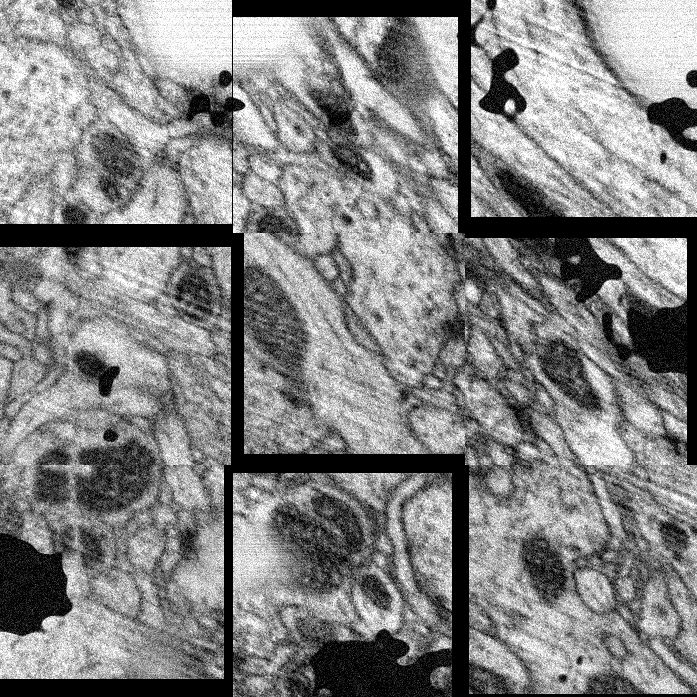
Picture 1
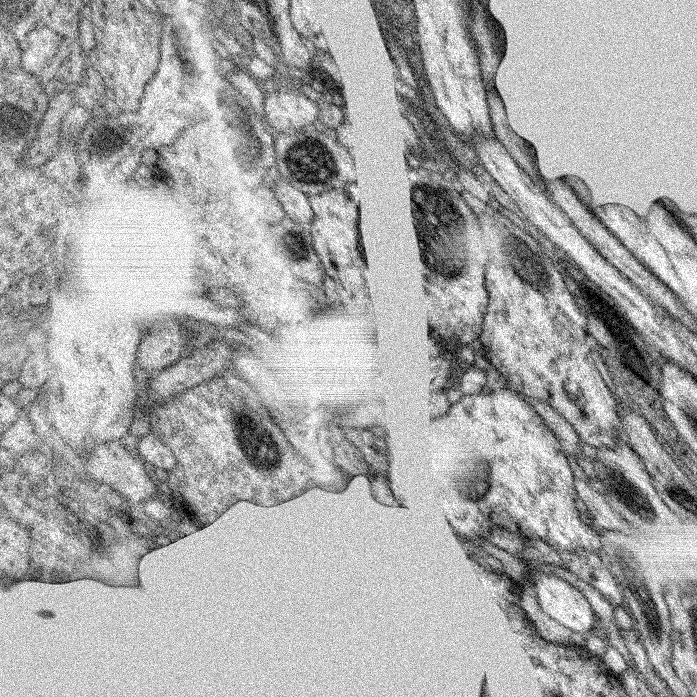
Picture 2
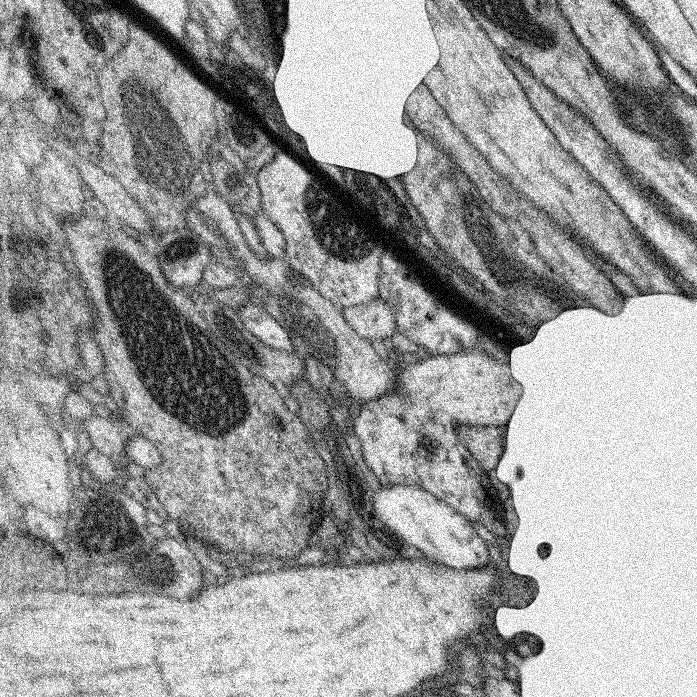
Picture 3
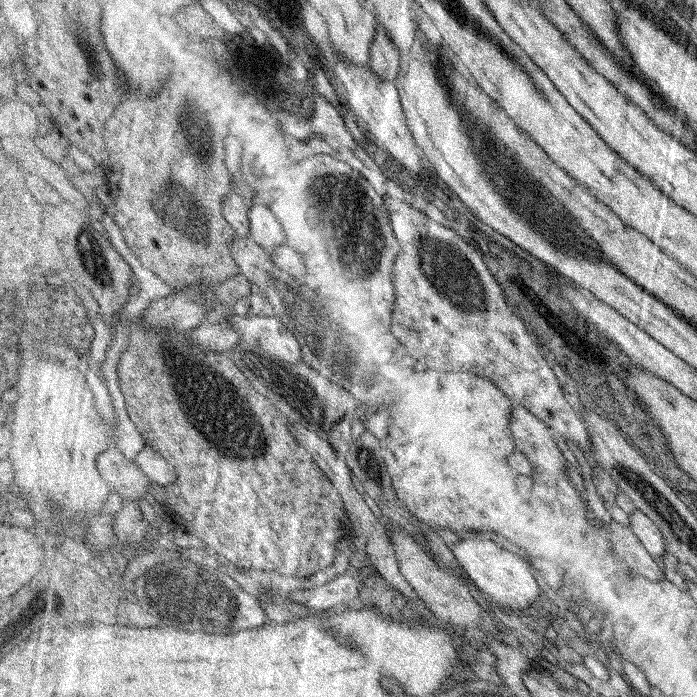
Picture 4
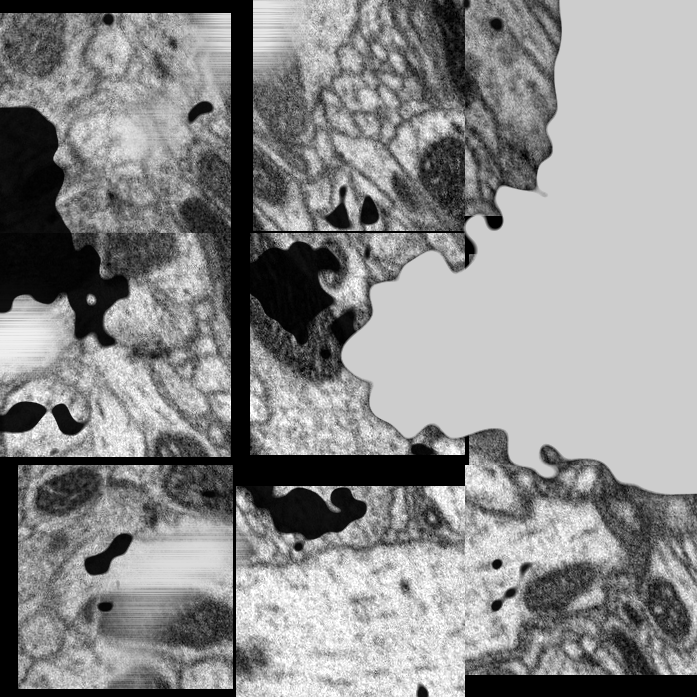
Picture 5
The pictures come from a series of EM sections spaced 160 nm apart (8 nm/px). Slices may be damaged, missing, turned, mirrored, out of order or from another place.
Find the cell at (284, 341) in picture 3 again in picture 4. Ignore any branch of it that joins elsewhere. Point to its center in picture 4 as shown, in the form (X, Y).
(281, 342)

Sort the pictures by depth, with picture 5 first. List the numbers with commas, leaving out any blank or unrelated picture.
5, 3, 4, 2, 1

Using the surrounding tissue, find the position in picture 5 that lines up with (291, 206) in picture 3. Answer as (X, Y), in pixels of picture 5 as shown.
(412, 182)

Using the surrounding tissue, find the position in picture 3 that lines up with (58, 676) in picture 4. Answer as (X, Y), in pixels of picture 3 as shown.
(13, 648)

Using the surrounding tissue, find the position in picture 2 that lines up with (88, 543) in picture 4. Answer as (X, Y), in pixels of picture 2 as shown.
(91, 526)

